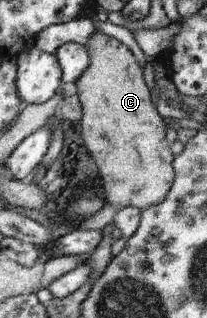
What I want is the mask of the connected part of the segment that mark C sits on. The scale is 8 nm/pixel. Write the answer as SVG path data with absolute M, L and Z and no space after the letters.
M96 30L85 48L90 56L90 64L86 72L76 80L77 96L82 104L83 113L80 120L82 139L91 158L98 164L104 200L119 209L135 207L144 211L165 200L174 183L174 156L171 144L166 140L164 119L152 104L152 92L144 82L143 69L136 62L134 54L122 42Z

